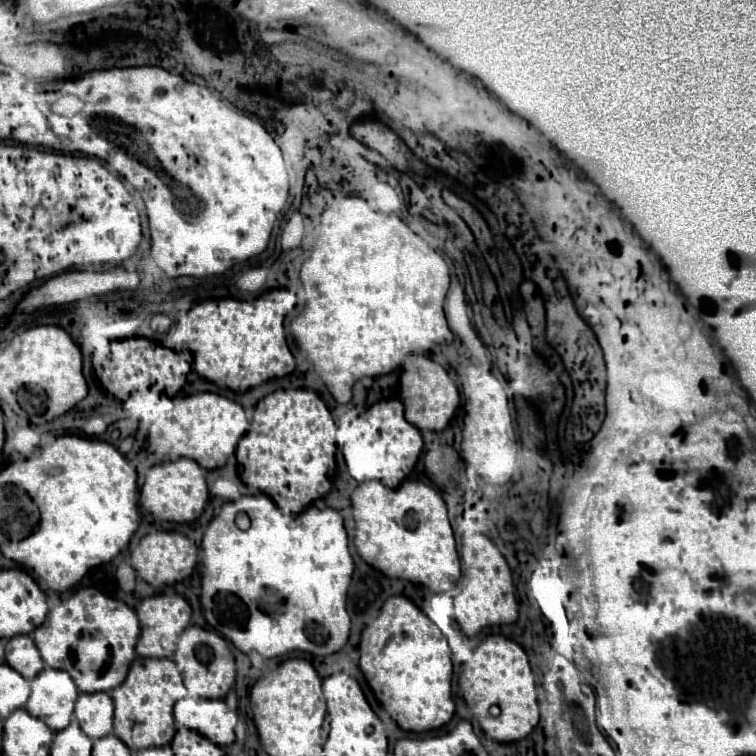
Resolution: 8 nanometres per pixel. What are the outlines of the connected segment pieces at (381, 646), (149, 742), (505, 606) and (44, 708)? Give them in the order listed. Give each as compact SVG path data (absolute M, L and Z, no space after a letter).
M415 613L403 623L379 617L363 629L359 641L359 667L377 699L391 719L405 731L429 731L451 721L455 703L451 699L451 651L447 639L423 613Z
M133 659L127 679L111 691L111 697L115 701L113 735L123 739L131 751L171 743L175 735L173 705L177 699L185 697L183 677L171 659Z
M485 535L463 537L459 549L459 561L461 561L463 583L459 595L455 597L455 619L461 631L467 637L473 637L483 627L517 621L517 599L515 599L511 569L501 551L495 547L495 543Z
M45 667L29 683L31 697L27 701L27 711L37 719L43 719L51 731L61 731L67 727L79 695L67 671Z

